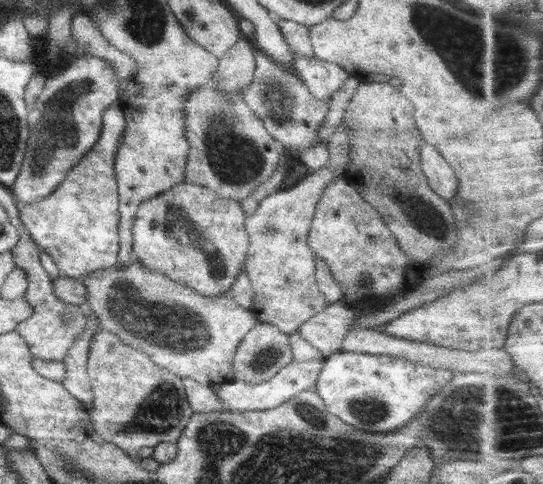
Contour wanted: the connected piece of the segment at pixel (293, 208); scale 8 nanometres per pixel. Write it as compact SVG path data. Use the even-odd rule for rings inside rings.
M344 120L334 128L326 147L327 167L308 173L291 188L278 189L265 197L256 211L247 215L245 221L250 245L244 269L254 287L252 313L260 321L272 323L287 334L298 331L305 321L321 313L328 305L317 287L315 255L312 249L308 249L308 236L318 199L322 197L326 185L345 177L346 169L351 163L350 138Z

